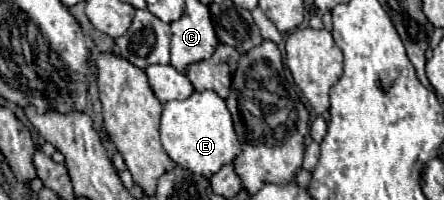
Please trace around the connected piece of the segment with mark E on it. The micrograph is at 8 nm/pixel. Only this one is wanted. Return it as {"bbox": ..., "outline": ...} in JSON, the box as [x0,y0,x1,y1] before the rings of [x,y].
{"bbox":[159,91,241,177],"outline":[[[195,91],[183,101],[165,103],[159,133],[167,155],[177,165],[191,169],[193,173],[203,173],[203,177],[215,175],[223,165],[227,165],[227,161],[233,161],[241,149],[231,113],[225,101],[215,91]]]}

